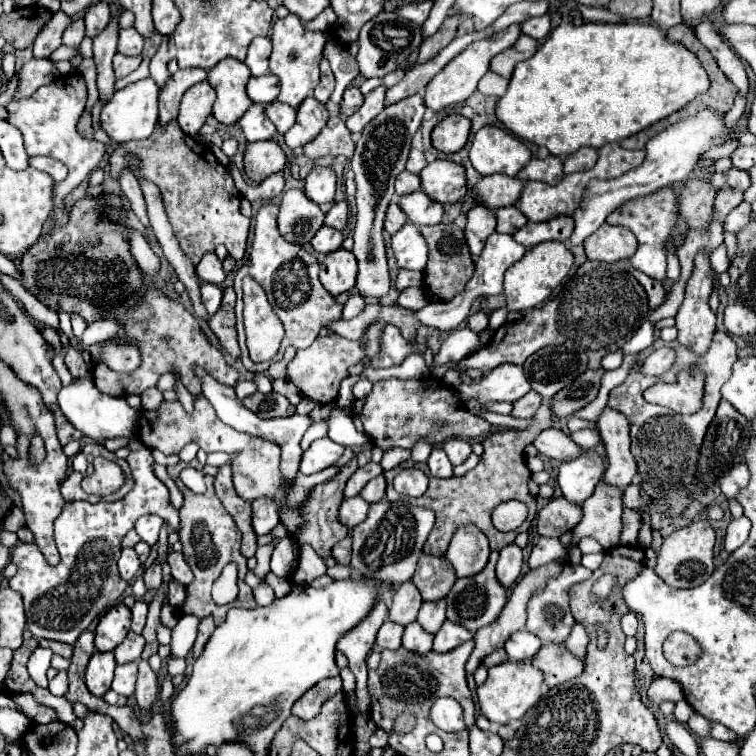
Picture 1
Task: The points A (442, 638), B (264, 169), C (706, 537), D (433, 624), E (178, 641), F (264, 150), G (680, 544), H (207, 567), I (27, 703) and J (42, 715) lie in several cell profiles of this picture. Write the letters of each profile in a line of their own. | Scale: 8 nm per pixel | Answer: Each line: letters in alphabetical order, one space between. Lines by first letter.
A
B F
C G
D
E
H
I J

